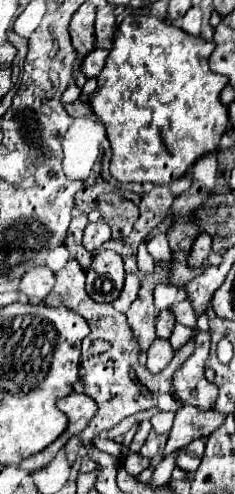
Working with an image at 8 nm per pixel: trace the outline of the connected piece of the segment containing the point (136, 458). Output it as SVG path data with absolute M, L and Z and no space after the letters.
M127 454L127 458L125 458L125 466L126 471L132 475L137 476L143 470L147 468L151 464L151 460L149 458L145 458L145 456L141 456L141 454Z

